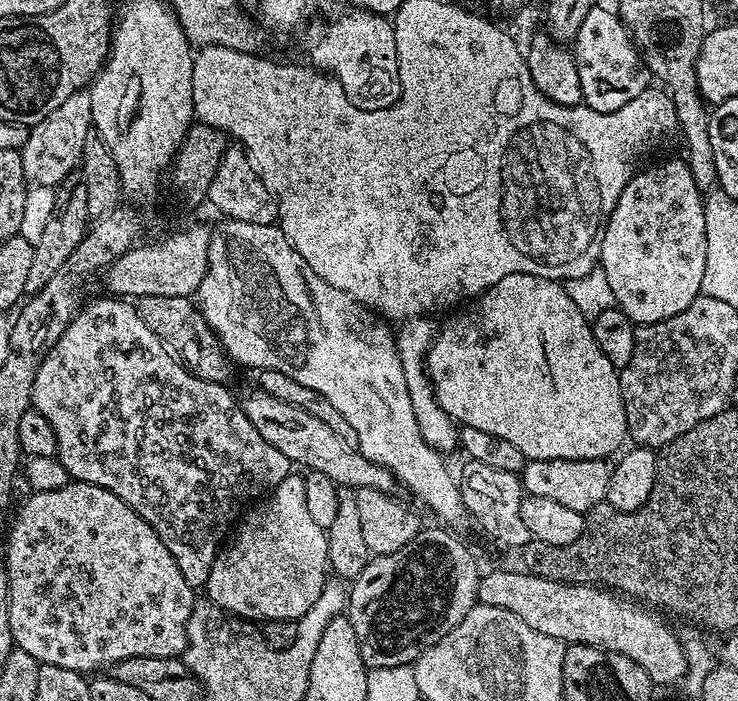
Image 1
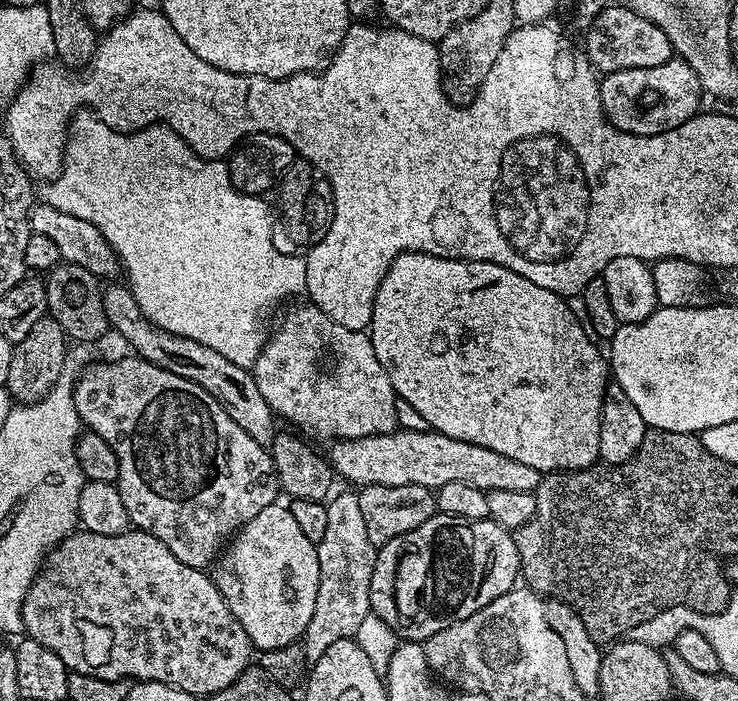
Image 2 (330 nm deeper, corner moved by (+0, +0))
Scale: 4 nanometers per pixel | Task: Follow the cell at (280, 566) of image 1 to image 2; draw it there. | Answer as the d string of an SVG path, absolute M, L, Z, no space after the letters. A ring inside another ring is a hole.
M277 502L266 506L261 513L240 528L231 542L221 551L210 575L218 586L230 614L238 618L246 638L250 638L253 649L265 652L278 650L278 646L290 646L303 637L310 618L314 618L314 606L318 602L320 563L316 545L299 529L288 505Z

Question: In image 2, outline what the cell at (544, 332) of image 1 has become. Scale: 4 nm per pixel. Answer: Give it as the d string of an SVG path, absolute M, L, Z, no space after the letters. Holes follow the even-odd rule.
M403 252L401 256L394 258L388 272L380 279L372 307L370 335L374 354L378 356L378 362L382 362L382 370L386 370L397 397L410 402L410 406L414 406L414 410L418 410L418 414L426 418L431 431L470 442L474 446L486 446L486 450L506 454L506 458L514 458L514 462L534 466L534 470L541 474L573 472L579 468L591 468L600 460L600 415L604 405L604 392L610 383L610 369L605 353L600 353L601 345L590 335L581 317L572 313L568 304L571 303L557 292L534 286L534 282L522 278L522 274L514 274L514 270L498 266L489 260L451 260L425 252Z

